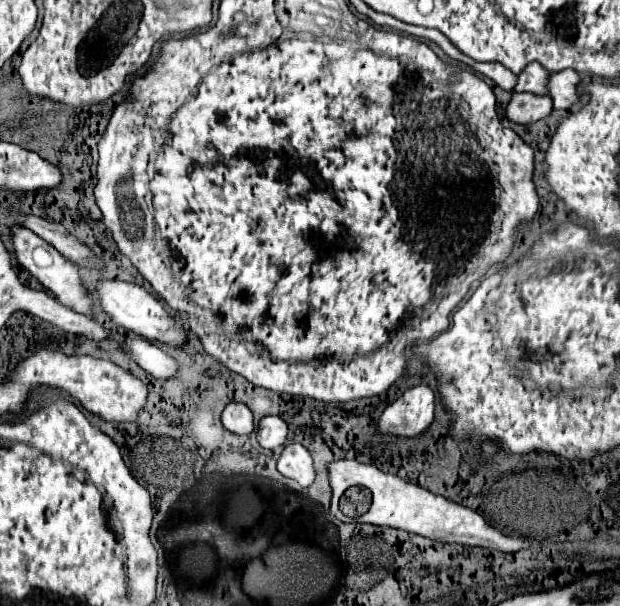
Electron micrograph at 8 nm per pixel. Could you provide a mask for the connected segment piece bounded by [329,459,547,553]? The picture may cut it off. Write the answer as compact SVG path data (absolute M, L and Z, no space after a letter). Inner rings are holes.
M333 461L329 465L329 481L331 481L331 489L333 489L333 499L331 499L331 513L333 517L341 519L341 521L357 521L357 523L371 523L371 525L387 525L387 527L395 527L407 533L415 533L415 535L423 535L427 539L435 539L441 543L459 543L459 545L467 545L467 547L483 547L483 549L495 549L495 551L503 551L503 553L517 553L523 549L533 549L533 547L543 547L547 543L535 543L535 539L525 539L525 537L513 537L513 535L505 535L499 529L495 529L493 525L489 525L477 511L459 505L447 497L435 495L419 485L407 483L397 475L391 473L383 473L373 465L363 465L359 461ZM353 485L361 485L367 487L373 493L373 503L369 507L369 511L361 517L345 517L339 511L339 499L341 495L353 487Z

